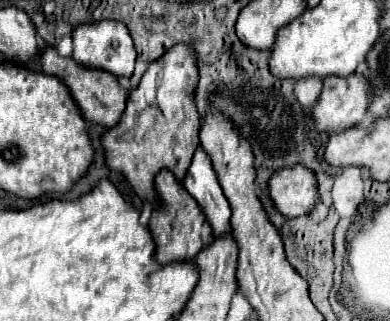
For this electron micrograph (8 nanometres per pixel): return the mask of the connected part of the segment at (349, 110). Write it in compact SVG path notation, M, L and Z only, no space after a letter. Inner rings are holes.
M352 73L350 77L338 77L330 75L324 79L322 95L318 105L312 109L312 117L316 121L316 127L320 131L332 131L332 129L346 129L354 125L370 125L372 115L368 113L368 107L372 103L372 91L370 91L370 81L366 79L364 73Z

